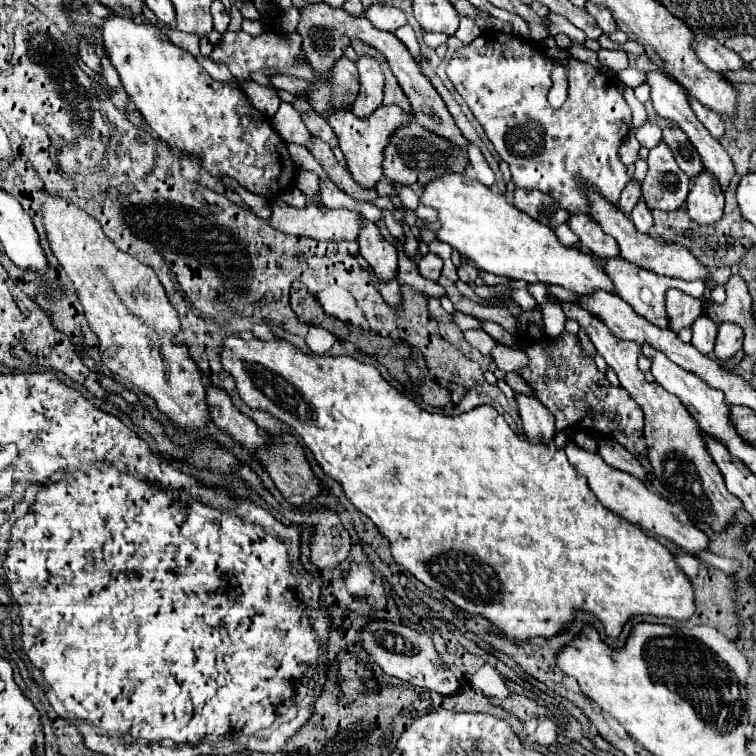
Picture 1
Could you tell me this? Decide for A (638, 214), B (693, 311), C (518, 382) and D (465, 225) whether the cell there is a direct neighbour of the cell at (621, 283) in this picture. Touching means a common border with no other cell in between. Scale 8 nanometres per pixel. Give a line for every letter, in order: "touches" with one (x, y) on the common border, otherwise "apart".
A: apart
B: touches (664, 303)
C: apart
D: touches (603, 270)

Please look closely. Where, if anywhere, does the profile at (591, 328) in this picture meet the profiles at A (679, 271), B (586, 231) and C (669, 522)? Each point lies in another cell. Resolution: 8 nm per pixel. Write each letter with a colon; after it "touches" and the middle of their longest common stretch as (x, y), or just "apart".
A: apart
B: apart
C: touches (684, 510)

